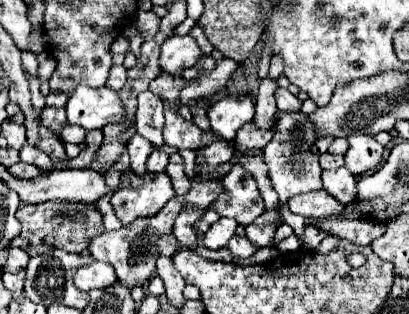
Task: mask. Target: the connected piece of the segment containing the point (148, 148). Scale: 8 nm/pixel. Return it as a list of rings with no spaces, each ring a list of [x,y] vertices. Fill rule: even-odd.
[[[135,132],[135,134],[131,136],[131,140],[127,142],[127,152],[129,152],[129,156],[131,156],[131,170],[141,176],[141,174],[145,172],[145,162],[147,162],[147,158],[149,158],[149,154],[153,152],[151,142],[145,140],[139,132]]]

